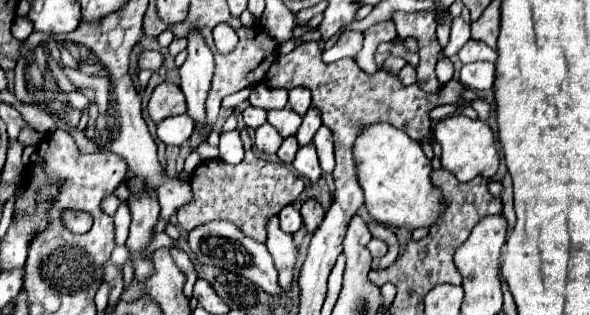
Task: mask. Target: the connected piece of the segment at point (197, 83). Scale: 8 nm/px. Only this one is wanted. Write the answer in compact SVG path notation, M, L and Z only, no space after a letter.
M197 29L189 33L187 61L181 67L181 91L187 99L187 115L201 127L203 137L209 135L205 129L205 99L213 77L213 53Z

